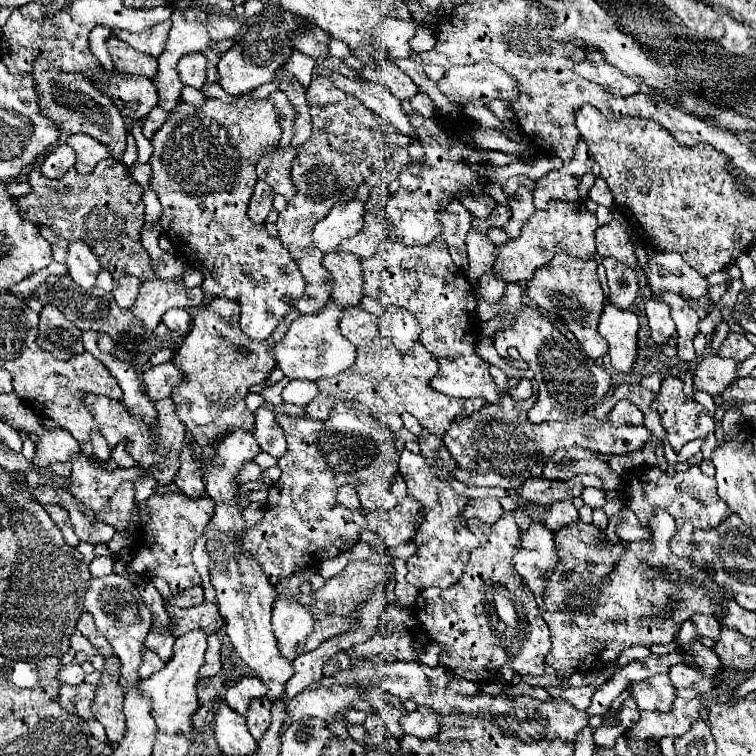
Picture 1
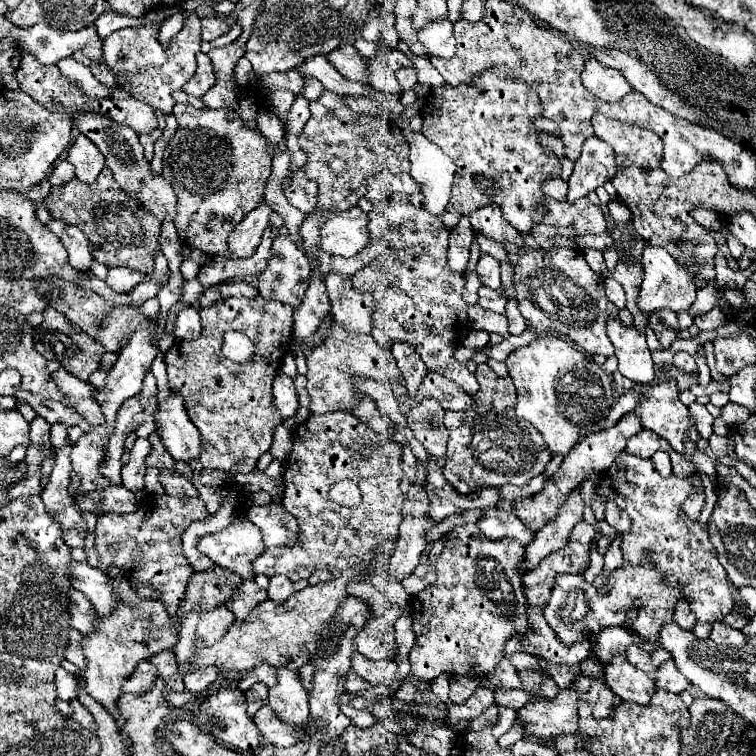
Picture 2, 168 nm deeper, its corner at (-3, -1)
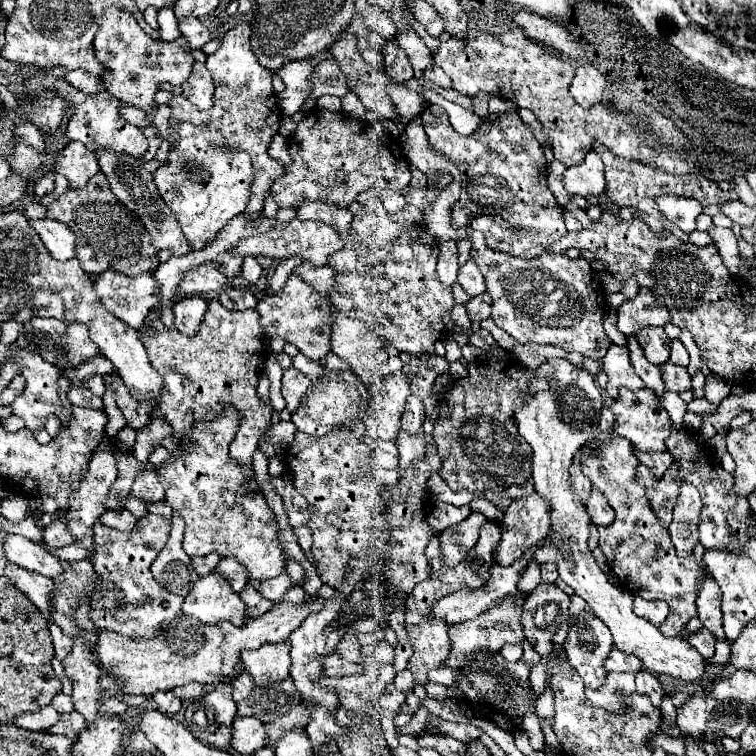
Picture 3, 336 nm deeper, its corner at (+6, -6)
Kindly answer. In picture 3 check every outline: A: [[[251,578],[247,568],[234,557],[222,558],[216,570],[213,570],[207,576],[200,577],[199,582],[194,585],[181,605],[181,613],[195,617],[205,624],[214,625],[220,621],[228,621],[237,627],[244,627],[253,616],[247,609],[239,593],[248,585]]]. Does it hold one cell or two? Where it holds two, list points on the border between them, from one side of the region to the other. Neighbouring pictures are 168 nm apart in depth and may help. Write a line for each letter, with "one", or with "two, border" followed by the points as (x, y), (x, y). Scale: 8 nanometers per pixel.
A: two, border (216, 570), (228, 580), (232, 588), (238, 593)

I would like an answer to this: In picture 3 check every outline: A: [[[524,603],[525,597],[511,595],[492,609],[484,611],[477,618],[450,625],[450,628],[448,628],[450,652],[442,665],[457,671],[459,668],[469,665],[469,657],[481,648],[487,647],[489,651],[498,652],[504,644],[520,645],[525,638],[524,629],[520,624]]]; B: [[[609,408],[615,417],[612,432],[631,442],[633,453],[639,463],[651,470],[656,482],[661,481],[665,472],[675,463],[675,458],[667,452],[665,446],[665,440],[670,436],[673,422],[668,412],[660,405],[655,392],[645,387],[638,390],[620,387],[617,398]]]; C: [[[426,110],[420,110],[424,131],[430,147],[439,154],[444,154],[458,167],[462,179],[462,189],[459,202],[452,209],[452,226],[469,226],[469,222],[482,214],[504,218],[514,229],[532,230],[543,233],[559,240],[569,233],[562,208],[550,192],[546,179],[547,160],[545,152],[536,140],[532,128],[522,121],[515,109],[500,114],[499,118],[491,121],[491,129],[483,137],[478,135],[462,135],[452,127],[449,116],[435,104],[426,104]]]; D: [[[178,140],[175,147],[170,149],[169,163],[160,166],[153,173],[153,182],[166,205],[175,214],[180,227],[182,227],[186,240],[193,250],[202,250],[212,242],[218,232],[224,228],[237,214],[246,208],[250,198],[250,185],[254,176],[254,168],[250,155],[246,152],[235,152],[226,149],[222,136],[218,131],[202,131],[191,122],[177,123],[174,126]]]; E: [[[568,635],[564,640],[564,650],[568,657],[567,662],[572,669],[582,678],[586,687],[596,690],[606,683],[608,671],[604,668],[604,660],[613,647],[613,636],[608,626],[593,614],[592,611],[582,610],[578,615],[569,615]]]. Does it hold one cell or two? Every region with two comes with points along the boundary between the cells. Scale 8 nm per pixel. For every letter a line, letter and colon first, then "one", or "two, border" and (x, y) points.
A: one
B: two, border (633, 449), (637, 448), (643, 452), (666, 451)
C: one
D: one
E: one

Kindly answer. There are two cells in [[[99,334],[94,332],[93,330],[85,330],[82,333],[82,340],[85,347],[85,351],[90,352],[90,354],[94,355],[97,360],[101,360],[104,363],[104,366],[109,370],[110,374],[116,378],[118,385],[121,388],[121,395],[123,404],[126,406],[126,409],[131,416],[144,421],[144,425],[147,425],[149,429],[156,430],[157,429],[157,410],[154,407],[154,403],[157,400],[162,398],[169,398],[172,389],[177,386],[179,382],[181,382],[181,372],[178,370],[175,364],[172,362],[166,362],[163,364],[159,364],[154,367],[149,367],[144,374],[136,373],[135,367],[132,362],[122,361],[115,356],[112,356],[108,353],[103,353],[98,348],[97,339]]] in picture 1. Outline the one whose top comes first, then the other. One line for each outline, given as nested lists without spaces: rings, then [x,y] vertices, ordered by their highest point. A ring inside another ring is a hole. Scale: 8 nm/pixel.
[[[85,330],[82,333],[82,340],[85,351],[94,355],[97,360],[101,360],[110,374],[116,378],[121,388],[123,404],[131,416],[144,421],[149,429],[157,429],[157,410],[153,401],[145,394],[141,377],[136,373],[132,362],[122,361],[108,353],[103,353],[98,348],[97,339],[99,334],[93,330]]]
[[[172,362],[149,367],[140,375],[148,399],[156,403],[162,398],[169,398],[172,389],[181,382],[181,372]]]

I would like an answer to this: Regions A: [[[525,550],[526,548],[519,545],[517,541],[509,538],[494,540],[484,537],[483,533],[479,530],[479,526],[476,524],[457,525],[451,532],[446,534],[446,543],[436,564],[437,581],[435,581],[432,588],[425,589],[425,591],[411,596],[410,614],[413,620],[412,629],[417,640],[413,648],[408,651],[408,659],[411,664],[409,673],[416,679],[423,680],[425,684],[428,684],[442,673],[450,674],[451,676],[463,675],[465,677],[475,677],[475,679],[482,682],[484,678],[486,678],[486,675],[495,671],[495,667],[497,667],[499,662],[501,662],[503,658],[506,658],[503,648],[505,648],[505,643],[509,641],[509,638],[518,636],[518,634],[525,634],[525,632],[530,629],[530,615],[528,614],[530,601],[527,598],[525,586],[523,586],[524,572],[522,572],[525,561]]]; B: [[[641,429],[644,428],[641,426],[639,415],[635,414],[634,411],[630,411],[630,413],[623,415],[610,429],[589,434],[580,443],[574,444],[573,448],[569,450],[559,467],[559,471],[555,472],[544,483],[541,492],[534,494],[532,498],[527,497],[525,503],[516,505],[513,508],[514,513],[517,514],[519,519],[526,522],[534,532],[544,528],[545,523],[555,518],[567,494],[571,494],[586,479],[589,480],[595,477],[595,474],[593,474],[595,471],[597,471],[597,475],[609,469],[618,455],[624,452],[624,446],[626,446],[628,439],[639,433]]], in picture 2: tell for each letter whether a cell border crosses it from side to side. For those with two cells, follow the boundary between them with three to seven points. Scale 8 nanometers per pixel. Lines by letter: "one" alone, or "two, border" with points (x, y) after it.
A: one
B: one

